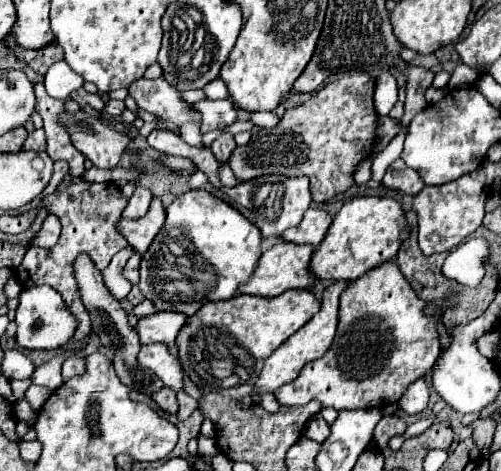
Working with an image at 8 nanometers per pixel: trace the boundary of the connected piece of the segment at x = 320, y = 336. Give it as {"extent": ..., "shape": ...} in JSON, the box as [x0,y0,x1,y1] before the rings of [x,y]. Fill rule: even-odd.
{"extent":[252,283,348,395],"shape":[[[332,283],[326,291],[324,291],[324,297],[322,297],[322,309],[318,315],[314,315],[314,319],[310,319],[310,323],[306,323],[306,327],[302,327],[302,331],[294,333],[286,343],[282,343],[282,347],[278,347],[278,351],[274,351],[274,355],[270,355],[270,359],[266,359],[264,363],[264,369],[254,385],[254,391],[252,395],[258,395],[258,393],[264,393],[264,391],[276,391],[278,387],[282,387],[284,383],[290,383],[298,377],[298,373],[302,371],[302,367],[318,357],[322,357],[328,349],[330,349],[330,343],[336,335],[336,327],[338,327],[338,299],[340,299],[340,293],[346,289],[348,283]]]}

